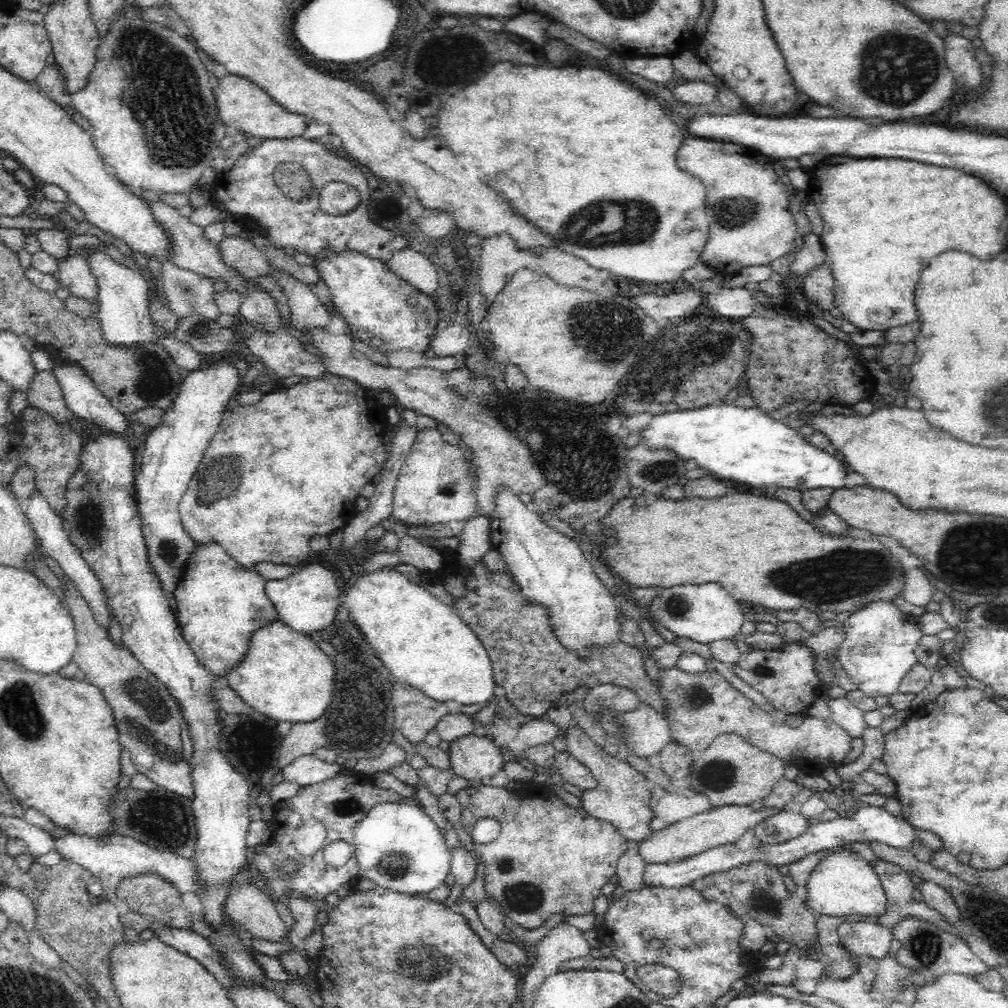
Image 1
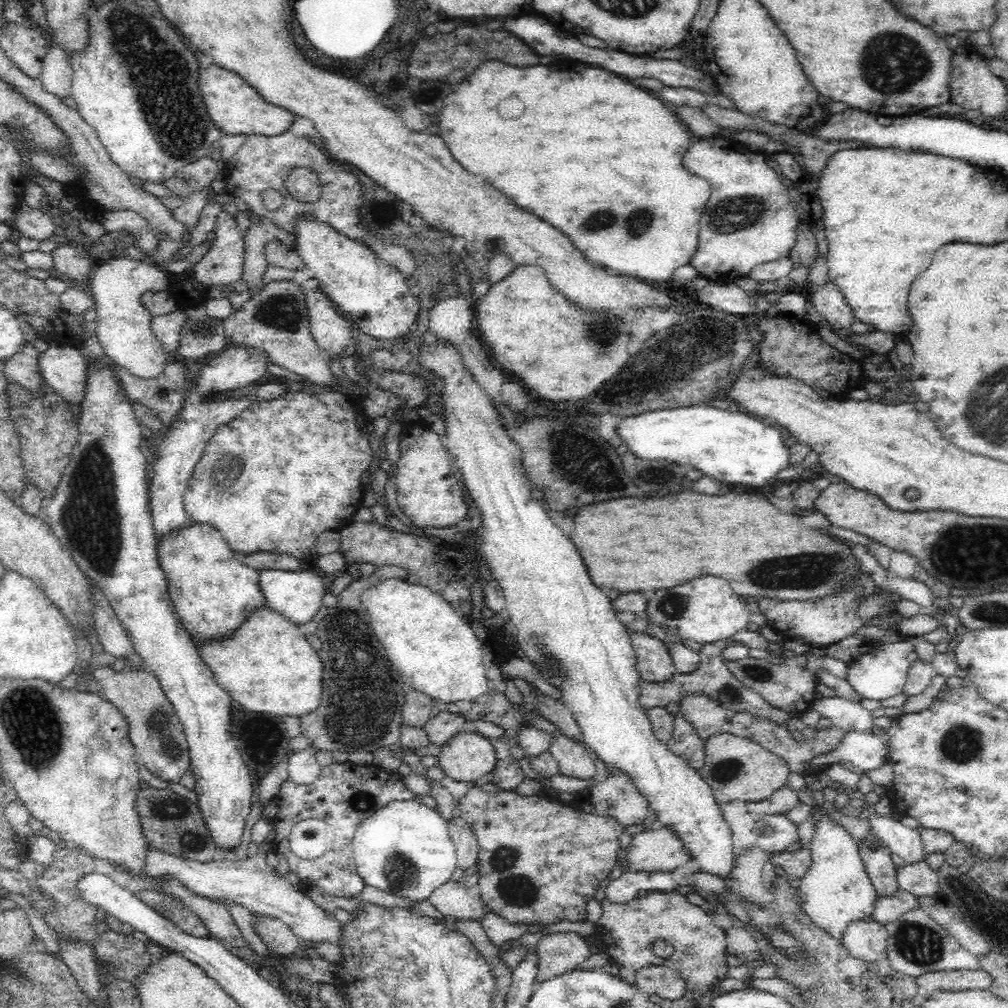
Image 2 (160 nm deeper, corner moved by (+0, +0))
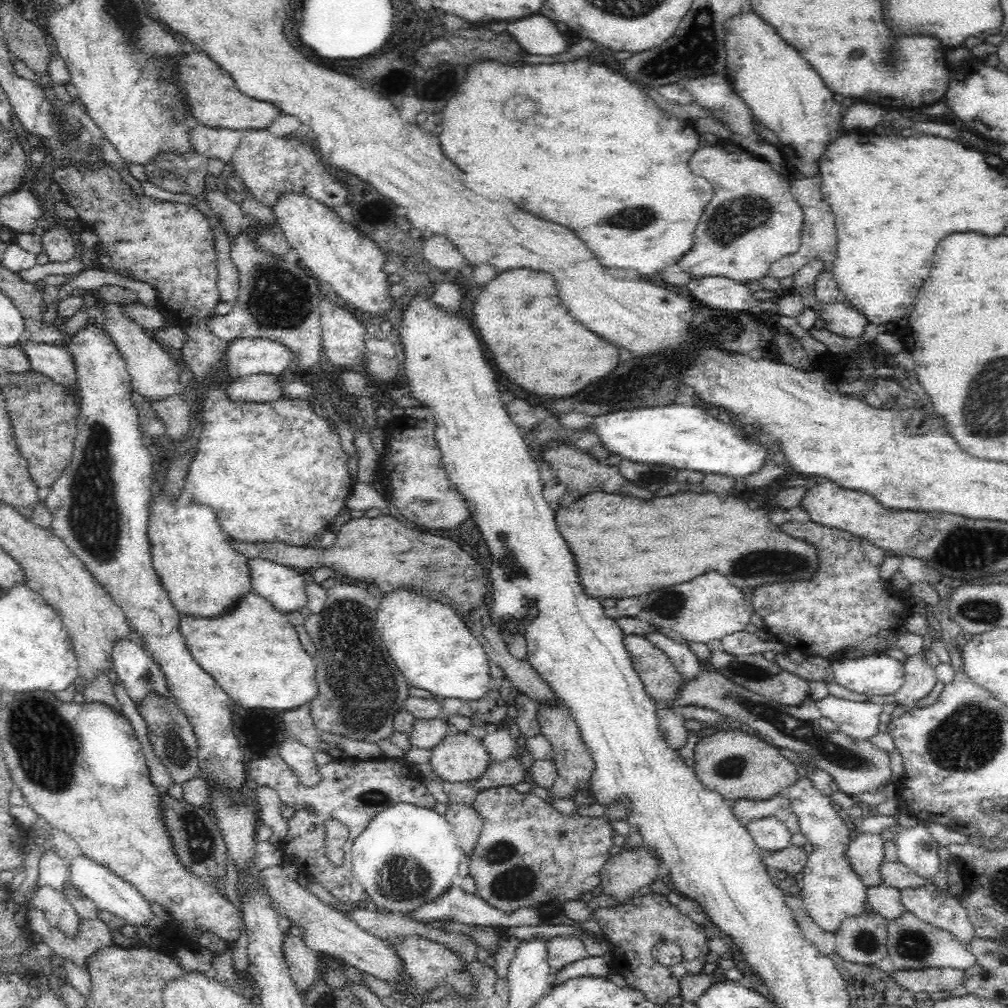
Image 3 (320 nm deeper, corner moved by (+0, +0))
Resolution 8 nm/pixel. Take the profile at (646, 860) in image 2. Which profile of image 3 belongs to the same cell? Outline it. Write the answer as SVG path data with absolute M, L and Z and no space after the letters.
M646 847L621 851L611 856L601 869L597 893L608 895L619 904L630 902L659 879L661 863Z

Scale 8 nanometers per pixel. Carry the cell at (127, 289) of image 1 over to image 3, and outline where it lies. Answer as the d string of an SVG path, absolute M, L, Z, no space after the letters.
M106 304L106 314L101 319L105 332L115 344L121 357L126 361L127 371L131 377L131 389L140 394L149 402L162 402L165 398L172 398L172 395L183 395L184 388L180 384L176 364L170 360L170 356L148 336L147 330L136 321L130 320L123 310L116 304Z

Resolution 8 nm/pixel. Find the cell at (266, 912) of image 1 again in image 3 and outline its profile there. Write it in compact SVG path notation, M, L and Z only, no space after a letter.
M285 931L283 951L295 987L303 997L321 976L322 965L318 953L313 951L301 938Z

